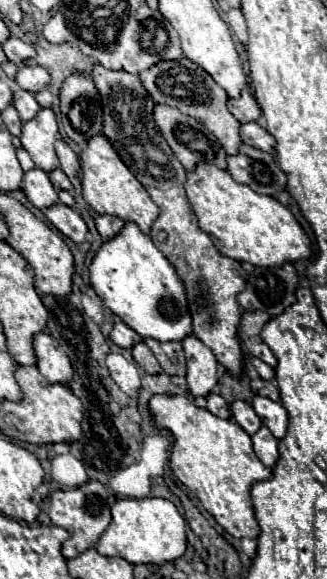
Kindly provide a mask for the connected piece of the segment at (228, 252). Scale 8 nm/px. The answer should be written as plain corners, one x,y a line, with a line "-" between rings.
201,164
189,174
185,190
199,220
199,228
211,236
219,254
263,268
279,268
285,262
311,256
311,240
291,210
275,198
257,194
249,186
235,182
227,170

